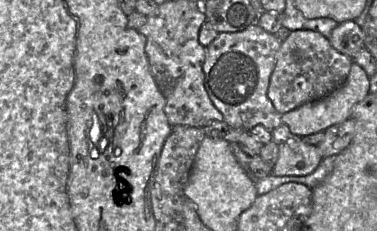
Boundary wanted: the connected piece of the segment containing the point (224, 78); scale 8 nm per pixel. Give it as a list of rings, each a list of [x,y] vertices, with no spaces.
[[[254,23],[243,31],[219,33],[217,38],[206,47],[205,61],[203,63],[205,88],[215,107],[223,114],[224,122],[247,131],[257,125],[272,131],[283,124],[282,114],[275,109],[267,95],[270,76],[275,68],[280,46],[281,42],[275,34],[268,33]]]

